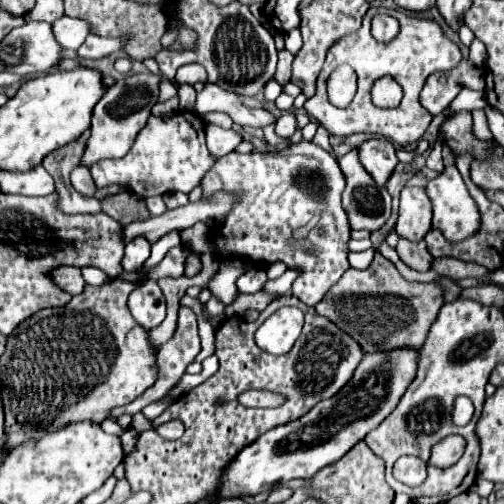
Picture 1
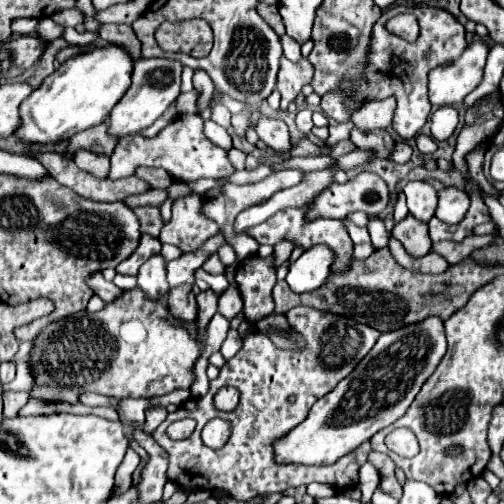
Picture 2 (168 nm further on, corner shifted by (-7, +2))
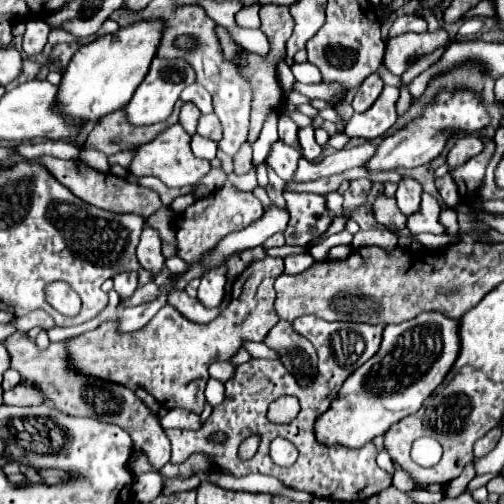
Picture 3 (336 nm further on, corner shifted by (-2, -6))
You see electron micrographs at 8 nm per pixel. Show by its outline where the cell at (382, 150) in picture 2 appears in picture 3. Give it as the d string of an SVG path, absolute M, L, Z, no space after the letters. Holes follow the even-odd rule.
M385 86L381 96L375 100L375 104L363 112L363 114L353 114L349 124L345 126L345 134L359 136L365 140L373 140L377 136L383 136L397 120L397 98L399 90L393 86Z

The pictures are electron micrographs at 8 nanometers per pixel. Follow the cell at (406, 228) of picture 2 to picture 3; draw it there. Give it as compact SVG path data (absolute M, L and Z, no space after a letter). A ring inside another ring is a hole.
M385 194L375 198L373 216L385 228L405 228L405 222L407 222L407 216L403 216L403 212L399 212L395 200Z

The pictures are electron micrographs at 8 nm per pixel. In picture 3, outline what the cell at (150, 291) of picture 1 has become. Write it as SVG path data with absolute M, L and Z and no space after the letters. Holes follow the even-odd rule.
M147 222L143 226L141 242L137 246L137 258L139 258L139 264L143 264L143 268L147 268L149 272L153 272L153 276L165 264L165 258L161 254L161 238L159 238L159 232L153 230Z

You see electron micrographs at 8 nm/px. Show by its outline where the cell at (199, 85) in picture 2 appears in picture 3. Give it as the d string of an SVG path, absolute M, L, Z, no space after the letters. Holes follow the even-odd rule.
M185 102L183 108L181 108L181 114L179 114L179 124L185 128L187 134L195 134L195 128L197 128L197 122L199 122L199 108L193 104L193 102Z

